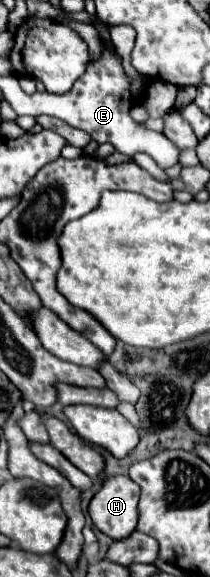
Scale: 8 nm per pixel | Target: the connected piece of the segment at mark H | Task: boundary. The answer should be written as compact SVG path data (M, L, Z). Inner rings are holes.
M111 476L89 504L95 526L113 540L127 538L137 528L139 486L129 476Z

